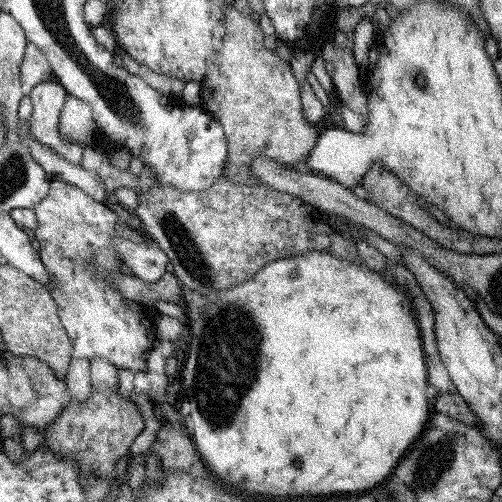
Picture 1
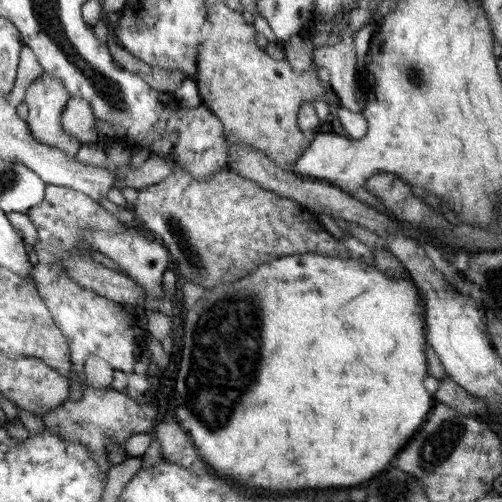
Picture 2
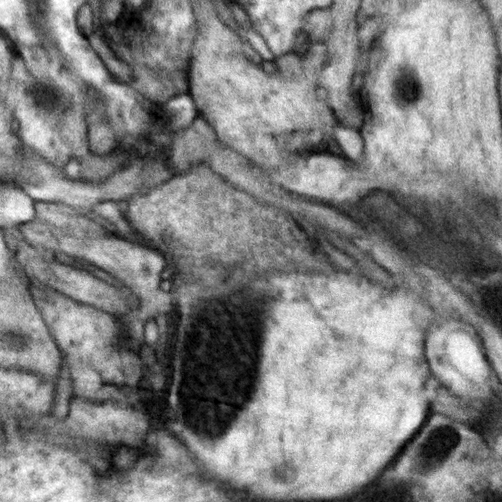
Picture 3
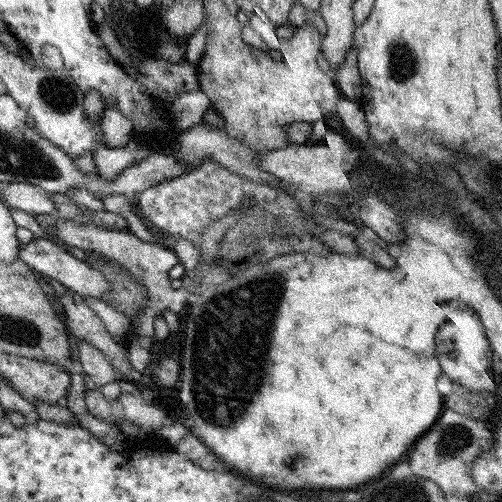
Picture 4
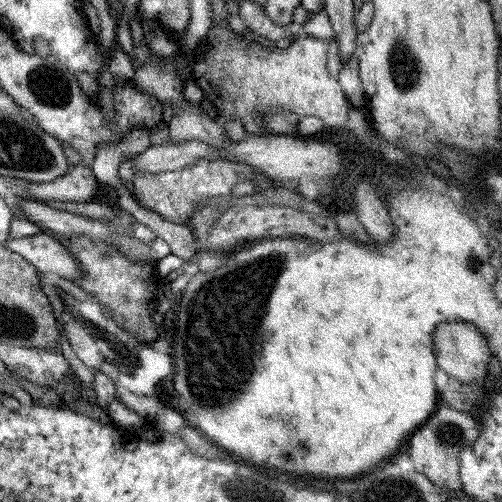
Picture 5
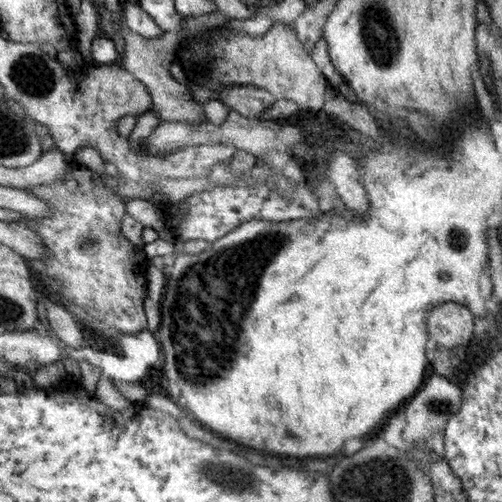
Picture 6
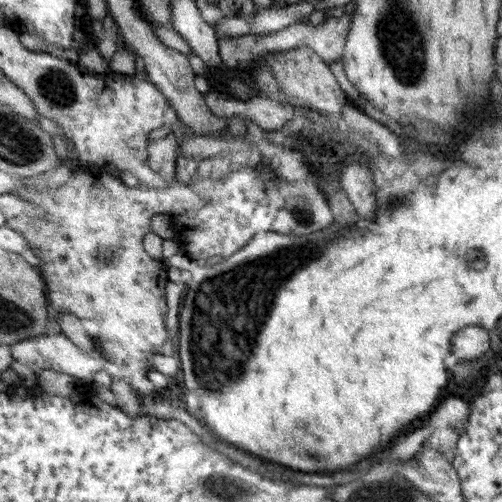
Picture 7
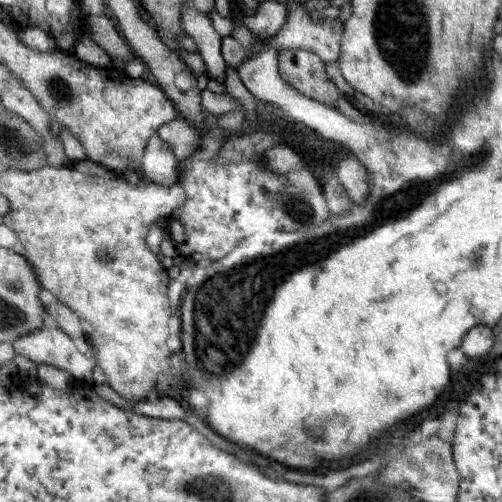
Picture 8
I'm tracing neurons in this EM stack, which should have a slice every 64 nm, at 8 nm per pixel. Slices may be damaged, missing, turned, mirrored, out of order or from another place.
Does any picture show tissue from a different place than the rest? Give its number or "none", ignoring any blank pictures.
none

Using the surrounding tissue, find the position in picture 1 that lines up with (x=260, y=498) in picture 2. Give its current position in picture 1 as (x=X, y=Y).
(x=264, y=496)

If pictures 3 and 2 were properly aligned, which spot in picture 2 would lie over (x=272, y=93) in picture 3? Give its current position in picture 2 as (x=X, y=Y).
(x=276, y=75)

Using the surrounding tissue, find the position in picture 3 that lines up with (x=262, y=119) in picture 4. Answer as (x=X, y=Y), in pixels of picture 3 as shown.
(x=253, y=127)

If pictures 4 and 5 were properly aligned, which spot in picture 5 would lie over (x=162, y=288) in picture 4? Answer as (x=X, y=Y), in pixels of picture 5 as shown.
(x=155, y=279)

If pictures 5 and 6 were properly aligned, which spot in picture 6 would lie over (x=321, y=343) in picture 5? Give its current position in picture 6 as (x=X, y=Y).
(x=309, y=328)

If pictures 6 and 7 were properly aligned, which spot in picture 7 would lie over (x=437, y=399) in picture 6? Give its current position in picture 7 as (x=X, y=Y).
(x=452, y=419)

